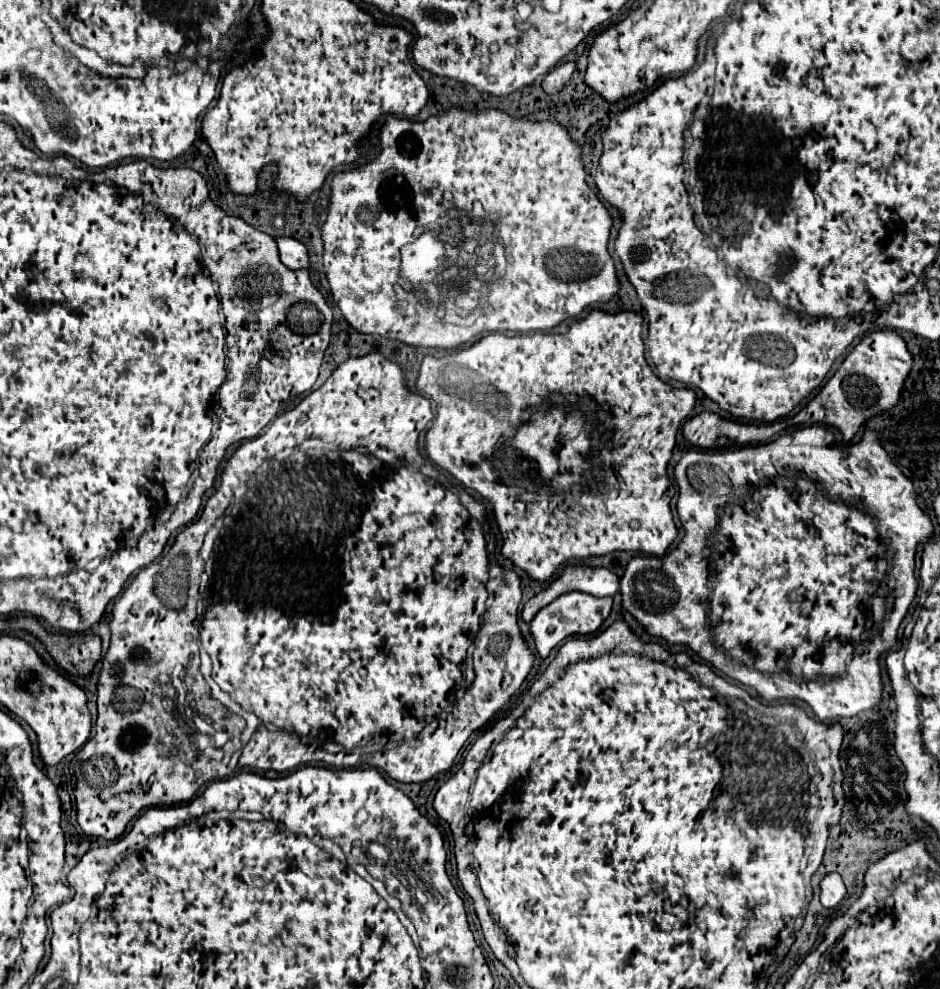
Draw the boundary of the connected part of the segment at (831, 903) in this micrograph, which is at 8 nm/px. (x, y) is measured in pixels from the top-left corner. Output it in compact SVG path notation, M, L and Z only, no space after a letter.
M828 873L828 875L822 879L820 887L822 887L820 901L822 901L822 905L828 907L828 909L836 907L836 905L844 899L844 895L846 895L844 881L842 881L842 877L840 877L838 873Z

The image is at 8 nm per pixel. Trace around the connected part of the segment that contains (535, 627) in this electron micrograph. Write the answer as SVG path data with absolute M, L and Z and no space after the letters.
M566 593L562 597L556 597L554 603L542 607L534 619L530 621L530 631L534 635L534 643L538 649L538 655L542 659L546 659L550 655L550 651L564 641L566 637L572 635L588 635L594 633L602 621L610 615L610 607L612 607L612 599L610 597L590 597L588 593Z

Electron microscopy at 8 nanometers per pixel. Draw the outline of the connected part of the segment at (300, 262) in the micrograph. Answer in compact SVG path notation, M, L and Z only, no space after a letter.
M278 237L278 239L276 239L276 245L278 245L280 261L282 261L288 269L296 271L296 269L308 267L308 251L306 251L306 247L302 245L302 241L292 239L292 237Z

